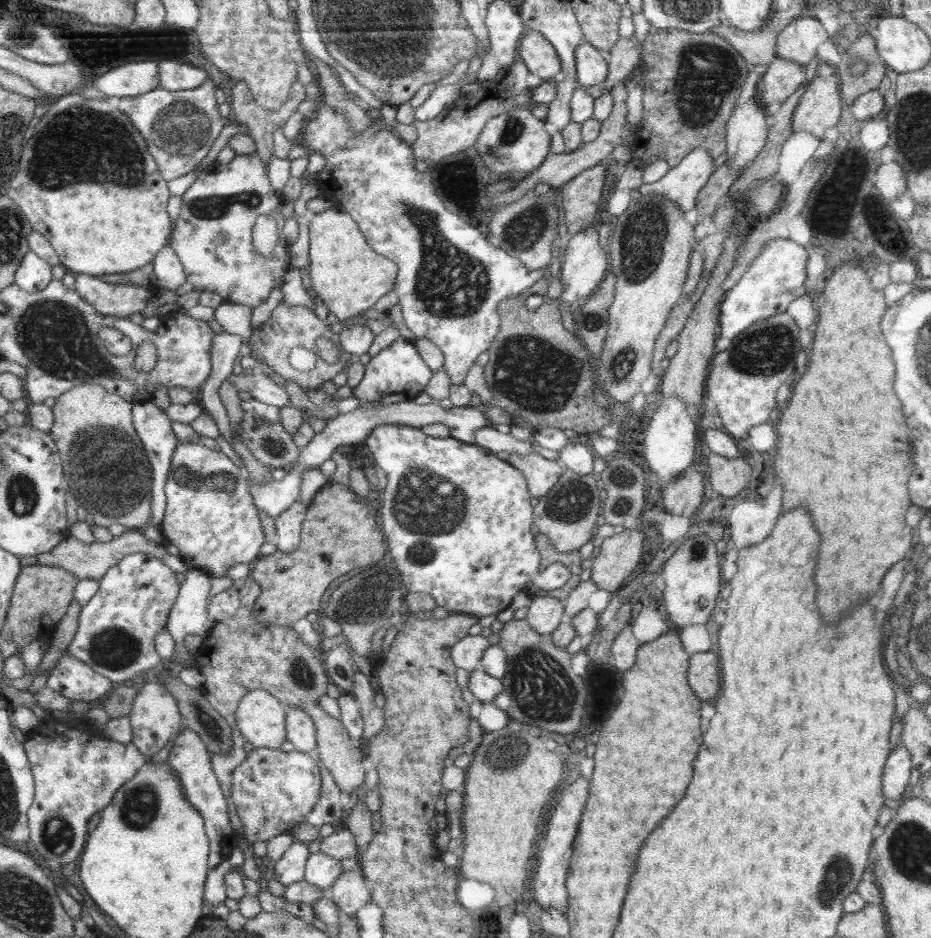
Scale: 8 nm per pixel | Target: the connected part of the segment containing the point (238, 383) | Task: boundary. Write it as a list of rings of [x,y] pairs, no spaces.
[[[243,372],[240,375],[234,375],[232,373],[226,379],[230,381],[239,392],[248,392],[252,395],[253,399],[264,402],[264,404],[276,406],[278,409],[295,407],[295,405],[290,402],[285,388],[274,383],[270,377],[264,375],[262,372],[252,375],[244,375]]]

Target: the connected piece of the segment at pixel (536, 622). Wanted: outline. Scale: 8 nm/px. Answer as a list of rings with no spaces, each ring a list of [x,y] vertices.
[[[532,596],[532,602],[528,606],[527,621],[529,625],[541,635],[551,635],[556,627],[564,622],[564,602],[548,596]]]

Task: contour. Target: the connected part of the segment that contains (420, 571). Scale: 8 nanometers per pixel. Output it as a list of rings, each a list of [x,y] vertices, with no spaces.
[[[381,424],[372,430],[365,440],[376,466],[384,470],[388,480],[386,488],[377,494],[378,522],[381,532],[386,535],[386,546],[394,558],[394,565],[400,573],[406,594],[410,592],[429,594],[436,601],[437,606],[450,613],[460,612],[482,618],[490,614],[499,614],[510,606],[513,596],[518,591],[526,591],[527,585],[531,584],[542,570],[540,568],[541,554],[536,549],[535,536],[530,527],[533,524],[533,507],[530,498],[533,496],[529,493],[527,480],[522,472],[508,461],[496,457],[495,453],[490,453],[488,449],[477,444],[464,444],[452,437],[432,437],[426,435],[421,429],[408,425]]]

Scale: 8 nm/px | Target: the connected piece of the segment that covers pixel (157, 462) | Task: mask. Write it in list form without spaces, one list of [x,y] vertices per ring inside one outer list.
[[[150,400],[134,403],[132,408],[133,427],[144,445],[147,457],[149,458],[149,468],[151,470],[151,522],[150,525],[160,524],[163,519],[167,498],[165,494],[165,484],[169,472],[171,471],[171,460],[177,445],[177,436],[171,427],[171,418],[166,415],[165,410],[156,407]]]

